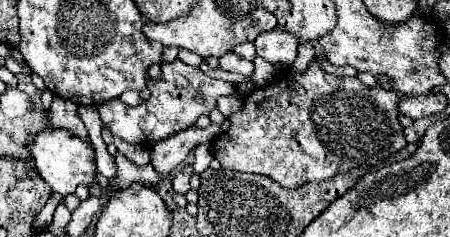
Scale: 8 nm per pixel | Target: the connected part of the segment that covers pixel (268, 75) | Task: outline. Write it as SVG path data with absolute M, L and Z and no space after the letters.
M255 57L255 59L253 59L253 65L255 65L255 73L251 75L251 81L255 83L255 87L263 87L263 85L271 83L271 79L275 79L275 75L277 75L275 65L267 63L267 61L261 59L261 57Z

